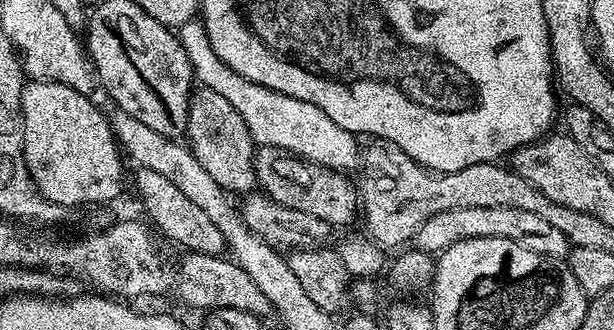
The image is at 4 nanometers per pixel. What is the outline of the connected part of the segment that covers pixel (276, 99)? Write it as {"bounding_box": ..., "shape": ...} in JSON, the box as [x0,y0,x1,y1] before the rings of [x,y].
{"bounding_box":[178,18,361,173],"shape":[[[199,18],[186,21],[178,28],[178,34],[182,49],[186,49],[186,57],[190,57],[195,82],[201,87],[214,89],[214,93],[222,93],[222,97],[226,97],[226,101],[230,101],[230,105],[234,105],[234,109],[238,109],[238,113],[242,113],[242,121],[246,121],[246,129],[250,129],[253,143],[261,147],[286,149],[292,155],[300,155],[312,163],[330,167],[333,171],[341,173],[351,172],[351,167],[357,166],[361,152],[358,143],[356,147],[357,136],[342,129],[342,125],[334,125],[334,121],[330,121],[330,117],[326,117],[326,113],[322,109],[318,109],[318,105],[314,105],[310,101],[298,101],[298,97],[286,97],[282,93],[266,89],[238,73],[234,73],[234,69],[230,69],[230,65],[226,65],[222,61],[222,57],[218,57],[214,53],[214,49],[210,45],[210,37],[206,37],[206,29]]]}

